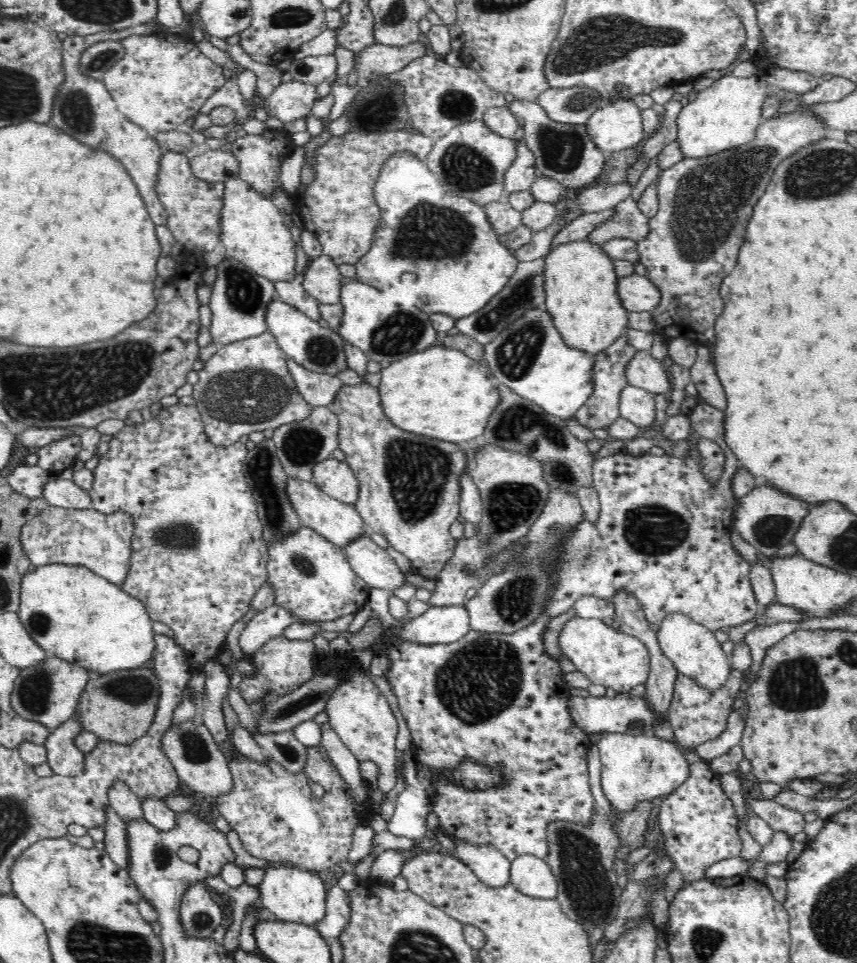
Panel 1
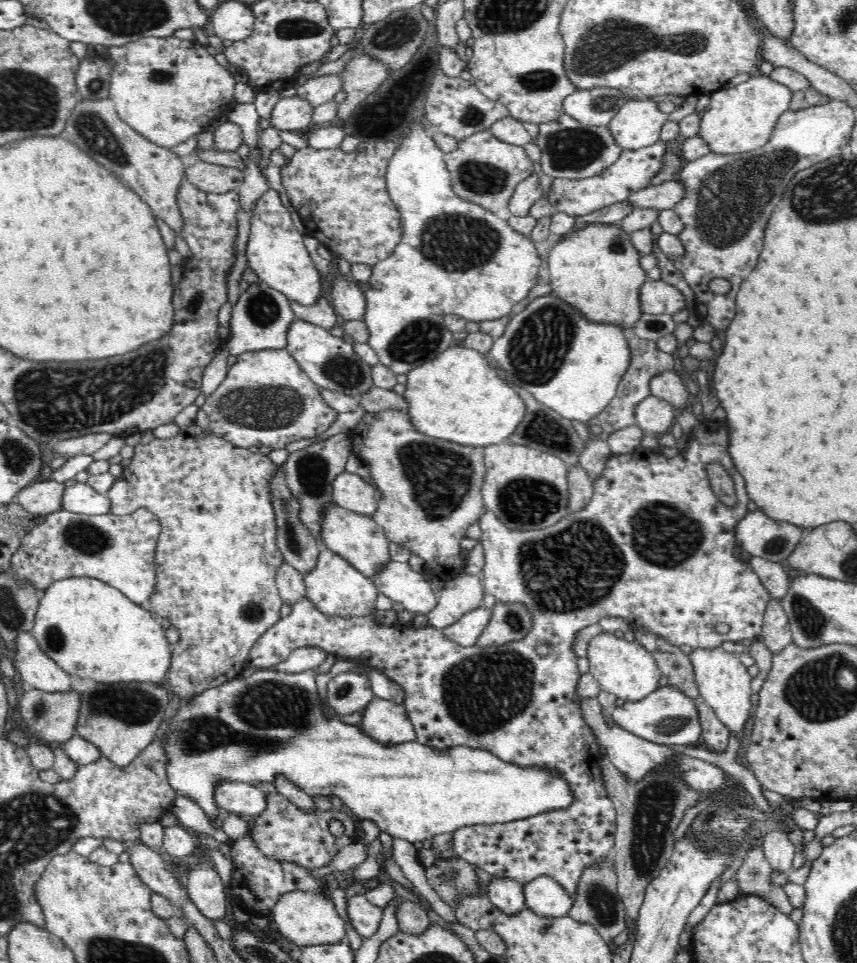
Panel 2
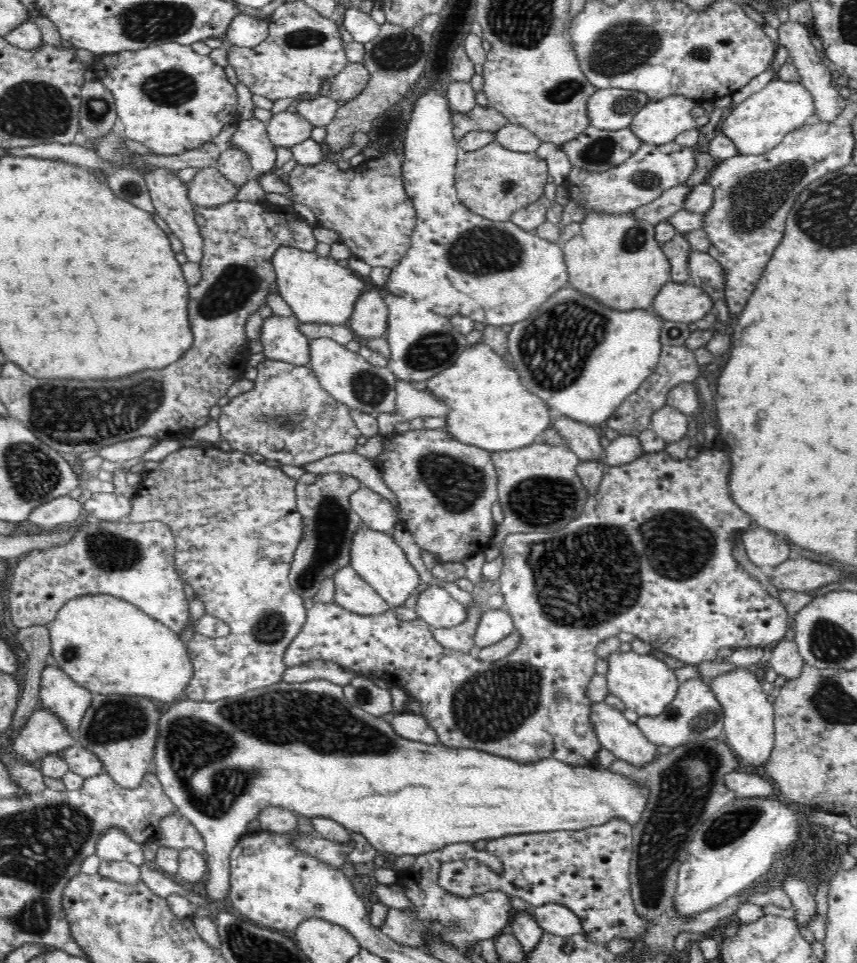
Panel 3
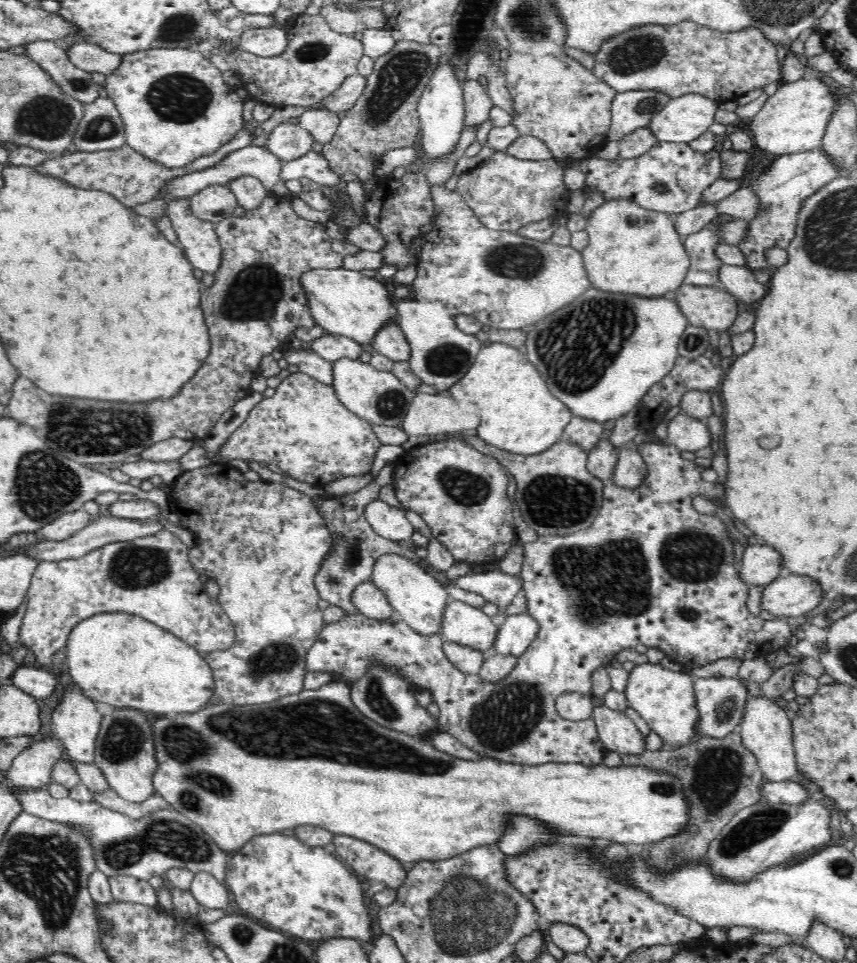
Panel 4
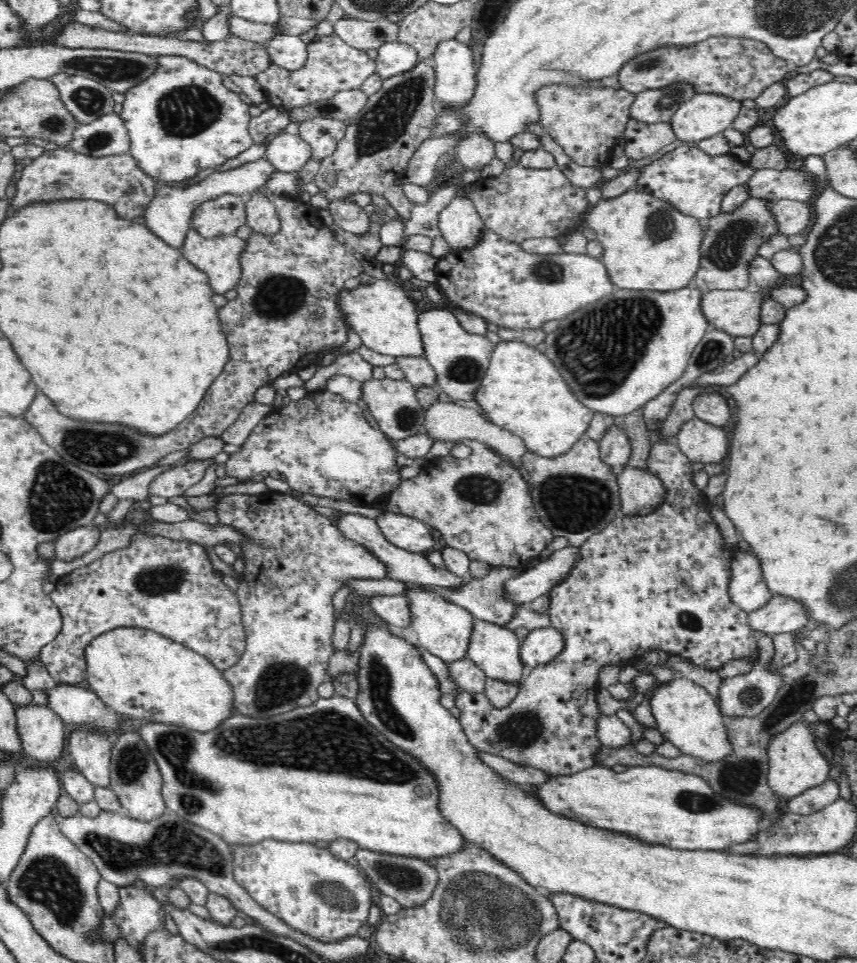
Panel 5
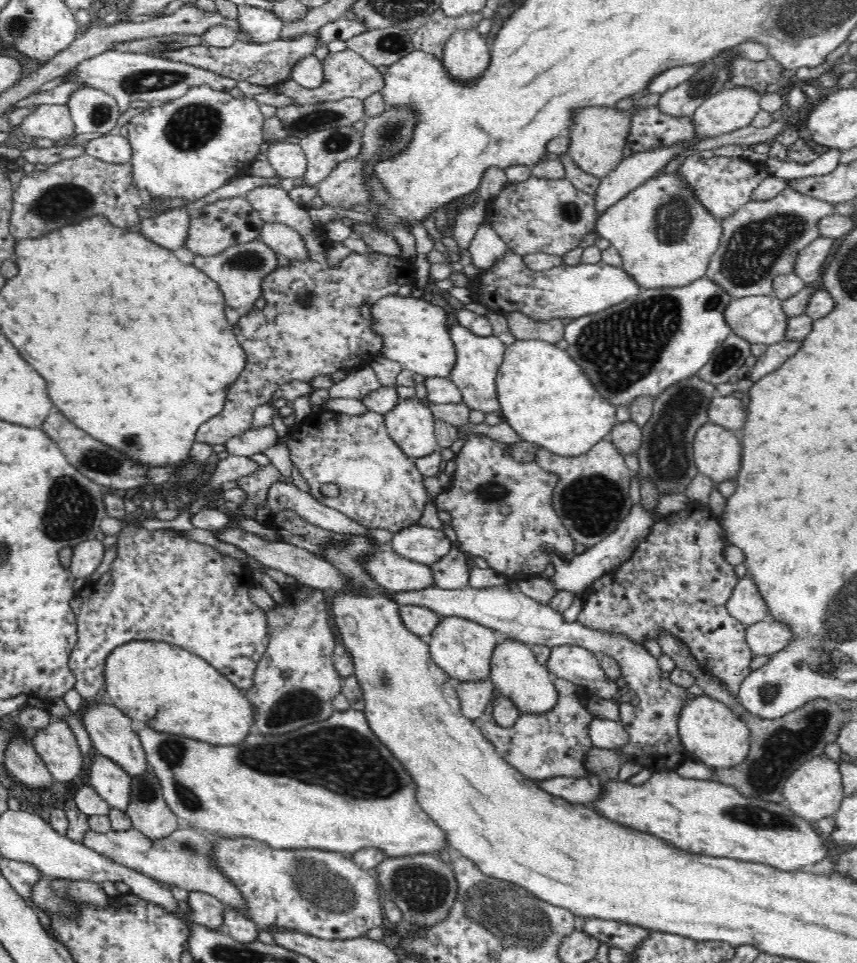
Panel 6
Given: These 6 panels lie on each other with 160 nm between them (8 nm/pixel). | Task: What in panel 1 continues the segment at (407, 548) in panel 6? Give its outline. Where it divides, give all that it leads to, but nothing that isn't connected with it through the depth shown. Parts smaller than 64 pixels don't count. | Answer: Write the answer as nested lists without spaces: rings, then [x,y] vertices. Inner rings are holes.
[[[331,457],[311,464],[311,478],[319,490],[343,503],[351,504],[359,496],[358,479],[350,465]]]

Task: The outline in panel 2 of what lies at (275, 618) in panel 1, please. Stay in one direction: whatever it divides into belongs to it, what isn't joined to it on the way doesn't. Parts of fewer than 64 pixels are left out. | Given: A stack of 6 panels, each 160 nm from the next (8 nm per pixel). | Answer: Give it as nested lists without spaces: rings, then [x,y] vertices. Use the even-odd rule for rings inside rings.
[[[719,421],[719,424],[700,426],[700,430],[698,430],[698,442],[694,442],[694,440],[692,442],[688,441],[688,448],[681,450],[676,455],[676,458],[666,458],[661,452],[644,447],[639,447],[638,451],[632,453],[613,454],[606,461],[604,470],[596,478],[592,500],[581,511],[569,511],[568,516],[564,516],[556,524],[552,524],[542,530],[515,531],[498,522],[498,517],[492,514],[492,512],[488,512],[484,516],[478,516],[480,517],[480,528],[482,528],[481,544],[484,546],[484,556],[486,556],[483,580],[484,590],[492,594],[492,596],[497,596],[498,600],[523,601],[526,607],[528,607],[529,612],[532,613],[532,628],[522,638],[522,642],[494,644],[494,646],[486,646],[486,648],[482,648],[477,644],[464,647],[446,638],[446,635],[440,634],[440,630],[434,629],[430,625],[421,628],[414,628],[399,623],[393,626],[384,626],[384,624],[379,624],[376,621],[374,614],[353,617],[324,615],[322,611],[315,610],[314,606],[311,606],[311,602],[307,602],[306,598],[299,598],[296,602],[292,603],[290,614],[279,617],[279,620],[275,621],[275,624],[270,629],[264,630],[262,636],[258,636],[258,640],[247,650],[248,662],[244,664],[244,668],[242,668],[238,679],[251,676],[256,670],[271,669],[275,664],[284,662],[292,654],[292,650],[296,650],[296,648],[315,646],[316,648],[321,648],[325,653],[333,654],[336,658],[341,657],[345,660],[358,662],[361,666],[366,665],[371,669],[377,669],[388,678],[391,678],[395,683],[398,683],[403,690],[403,706],[406,707],[407,718],[411,720],[411,726],[414,727],[414,738],[420,744],[438,751],[446,751],[454,747],[478,748],[491,752],[500,760],[518,765],[519,767],[538,767],[541,770],[555,772],[555,776],[562,778],[563,782],[569,786],[569,796],[571,796],[571,799],[565,807],[540,811],[539,813],[510,821],[462,825],[462,828],[458,828],[458,830],[452,832],[450,839],[452,840],[452,851],[459,858],[484,869],[484,872],[492,875],[492,877],[510,877],[523,887],[528,882],[532,882],[536,877],[550,877],[558,884],[561,884],[566,889],[568,895],[574,896],[574,892],[576,892],[575,882],[580,877],[582,868],[594,866],[604,856],[612,857],[614,829],[616,826],[614,824],[614,810],[609,800],[607,800],[606,787],[604,786],[599,767],[599,762],[603,759],[604,755],[598,748],[599,744],[596,743],[596,737],[592,733],[590,726],[584,721],[582,712],[580,711],[580,703],[578,702],[580,697],[576,694],[576,686],[578,686],[578,680],[580,680],[582,673],[578,669],[578,656],[574,653],[574,645],[571,643],[576,642],[576,635],[582,629],[590,625],[599,624],[598,620],[604,618],[604,616],[623,618],[632,628],[638,627],[638,629],[644,629],[644,631],[652,633],[658,638],[663,638],[666,642],[679,649],[682,648],[682,644],[702,645],[702,647],[713,647],[717,645],[720,647],[722,642],[726,640],[739,643],[757,640],[762,633],[764,612],[766,612],[766,606],[768,606],[768,600],[770,600],[770,593],[750,564],[740,561],[734,555],[734,550],[738,548],[735,528],[738,521],[746,516],[748,500],[749,497],[745,488],[745,481],[740,476],[729,453],[727,429],[722,421]],[[710,462],[717,462],[732,477],[737,497],[734,504],[724,504],[714,495],[711,488],[711,479],[708,477],[708,471],[706,471],[706,464],[710,464]],[[720,624],[728,626],[728,632],[726,634],[722,634],[718,630],[718,628],[722,628]]]

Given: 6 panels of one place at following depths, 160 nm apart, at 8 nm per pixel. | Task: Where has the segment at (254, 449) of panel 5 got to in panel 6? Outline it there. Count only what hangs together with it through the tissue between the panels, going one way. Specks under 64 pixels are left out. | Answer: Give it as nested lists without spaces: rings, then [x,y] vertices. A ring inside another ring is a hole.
[[[368,410],[370,414],[364,416],[346,416],[336,412],[322,412],[312,414],[300,430],[296,428],[296,440],[292,440],[290,452],[294,466],[306,478],[310,493],[322,504],[334,508],[359,522],[366,528],[384,528],[394,533],[402,527],[418,525],[418,519],[424,512],[423,502],[427,499],[427,490],[424,486],[423,474],[418,470],[414,460],[409,459],[404,451],[394,442],[384,427],[383,415]],[[262,466],[262,470],[258,474],[248,474],[248,476],[240,476],[235,478],[248,496],[246,504],[243,507],[238,506],[241,512],[248,518],[254,518],[256,506],[264,506],[267,504],[267,491],[274,482],[280,481],[280,474],[274,466]],[[323,484],[336,484],[340,495],[328,498],[322,494]]]

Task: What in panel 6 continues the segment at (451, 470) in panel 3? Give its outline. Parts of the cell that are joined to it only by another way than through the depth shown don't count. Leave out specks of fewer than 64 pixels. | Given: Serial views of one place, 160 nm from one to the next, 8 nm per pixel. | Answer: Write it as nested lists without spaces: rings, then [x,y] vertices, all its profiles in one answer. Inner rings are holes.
[[[470,435],[464,450],[457,454],[454,484],[438,500],[438,508],[452,514],[452,528],[456,532],[458,546],[462,552],[482,556],[498,573],[509,578],[525,580],[538,576],[546,570],[548,564],[554,564],[556,558],[572,560],[576,556],[575,541],[570,538],[566,526],[558,515],[551,510],[552,490],[556,490],[557,478],[538,466],[534,461],[522,462],[506,453],[506,445],[485,435]],[[502,506],[508,506],[510,512],[502,514]]]

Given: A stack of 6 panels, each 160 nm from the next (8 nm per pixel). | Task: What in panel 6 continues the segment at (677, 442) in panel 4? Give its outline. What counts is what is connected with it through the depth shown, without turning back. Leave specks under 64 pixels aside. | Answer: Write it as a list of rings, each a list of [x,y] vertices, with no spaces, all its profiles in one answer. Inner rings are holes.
[[[708,422],[691,438],[689,450],[700,473],[719,484],[738,476],[740,436]]]

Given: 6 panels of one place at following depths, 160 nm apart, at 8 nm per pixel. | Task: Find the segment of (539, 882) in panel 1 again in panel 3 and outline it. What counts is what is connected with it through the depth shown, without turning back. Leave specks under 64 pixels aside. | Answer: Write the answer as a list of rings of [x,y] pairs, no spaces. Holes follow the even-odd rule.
[[[549,903],[532,910],[537,923],[548,933],[567,936],[570,933],[583,932],[581,920],[567,907]]]

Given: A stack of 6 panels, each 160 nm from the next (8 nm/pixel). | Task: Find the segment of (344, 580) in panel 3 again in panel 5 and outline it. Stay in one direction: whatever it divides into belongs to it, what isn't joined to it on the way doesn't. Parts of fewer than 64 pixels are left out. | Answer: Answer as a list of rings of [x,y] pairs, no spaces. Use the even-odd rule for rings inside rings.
[[[380,593],[366,597],[369,600],[372,613],[386,621],[393,629],[400,631],[410,630],[409,612],[407,604],[399,596],[390,596],[389,593]]]

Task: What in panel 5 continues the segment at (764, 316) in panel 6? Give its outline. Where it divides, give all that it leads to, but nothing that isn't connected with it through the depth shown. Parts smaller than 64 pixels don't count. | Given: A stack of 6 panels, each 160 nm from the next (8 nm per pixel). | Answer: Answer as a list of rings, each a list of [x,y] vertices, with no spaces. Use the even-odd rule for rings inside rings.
[[[749,288],[702,291],[699,310],[706,322],[731,337],[752,337],[762,326],[760,308],[765,299],[765,294]]]

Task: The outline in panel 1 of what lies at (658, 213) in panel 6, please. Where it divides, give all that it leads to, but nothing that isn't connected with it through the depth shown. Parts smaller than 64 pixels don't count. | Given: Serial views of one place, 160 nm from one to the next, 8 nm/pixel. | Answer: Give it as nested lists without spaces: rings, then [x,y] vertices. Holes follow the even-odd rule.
[[[585,240],[565,242],[554,245],[545,256],[544,292],[546,300],[543,302],[544,310],[550,318],[551,326],[554,326],[559,340],[564,347],[574,348],[579,353],[595,356],[614,344],[617,338],[624,335],[628,327],[628,311],[624,309],[622,303],[615,294],[615,281],[619,276],[616,275],[613,260],[601,244],[590,244]]]

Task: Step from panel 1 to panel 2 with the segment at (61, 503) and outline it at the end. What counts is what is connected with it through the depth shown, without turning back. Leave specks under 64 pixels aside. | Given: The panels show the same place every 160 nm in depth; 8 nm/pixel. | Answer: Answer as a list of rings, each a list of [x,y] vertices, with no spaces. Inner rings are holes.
[[[77,483],[65,488],[62,499],[62,508],[73,513],[98,516],[110,513],[109,500],[105,494],[99,494],[90,486]]]

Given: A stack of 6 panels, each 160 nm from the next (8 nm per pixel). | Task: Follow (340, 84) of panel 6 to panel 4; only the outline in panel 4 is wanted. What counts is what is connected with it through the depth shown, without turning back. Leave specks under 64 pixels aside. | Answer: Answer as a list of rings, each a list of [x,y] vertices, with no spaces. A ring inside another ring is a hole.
[[[296,15],[284,27],[288,46],[278,56],[258,56],[236,51],[231,59],[240,74],[240,83],[260,103],[283,106],[318,106],[348,78],[359,74],[357,66],[364,56],[364,45],[357,36],[338,34],[321,15]]]

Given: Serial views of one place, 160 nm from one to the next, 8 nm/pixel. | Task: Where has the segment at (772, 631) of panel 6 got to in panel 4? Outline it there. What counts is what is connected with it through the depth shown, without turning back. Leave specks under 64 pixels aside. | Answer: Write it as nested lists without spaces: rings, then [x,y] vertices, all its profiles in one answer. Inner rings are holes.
[[[783,573],[763,588],[761,610],[764,616],[796,619],[817,612],[823,591],[820,581],[806,573]]]

